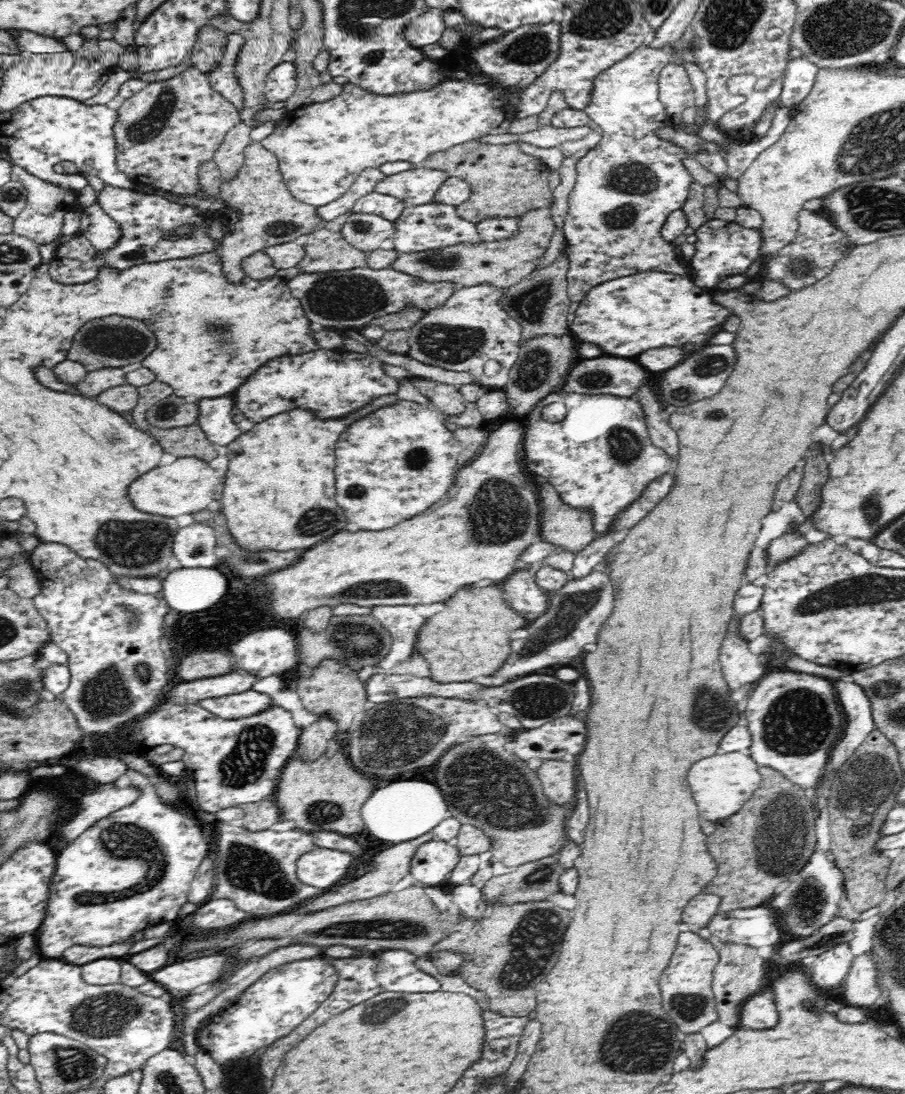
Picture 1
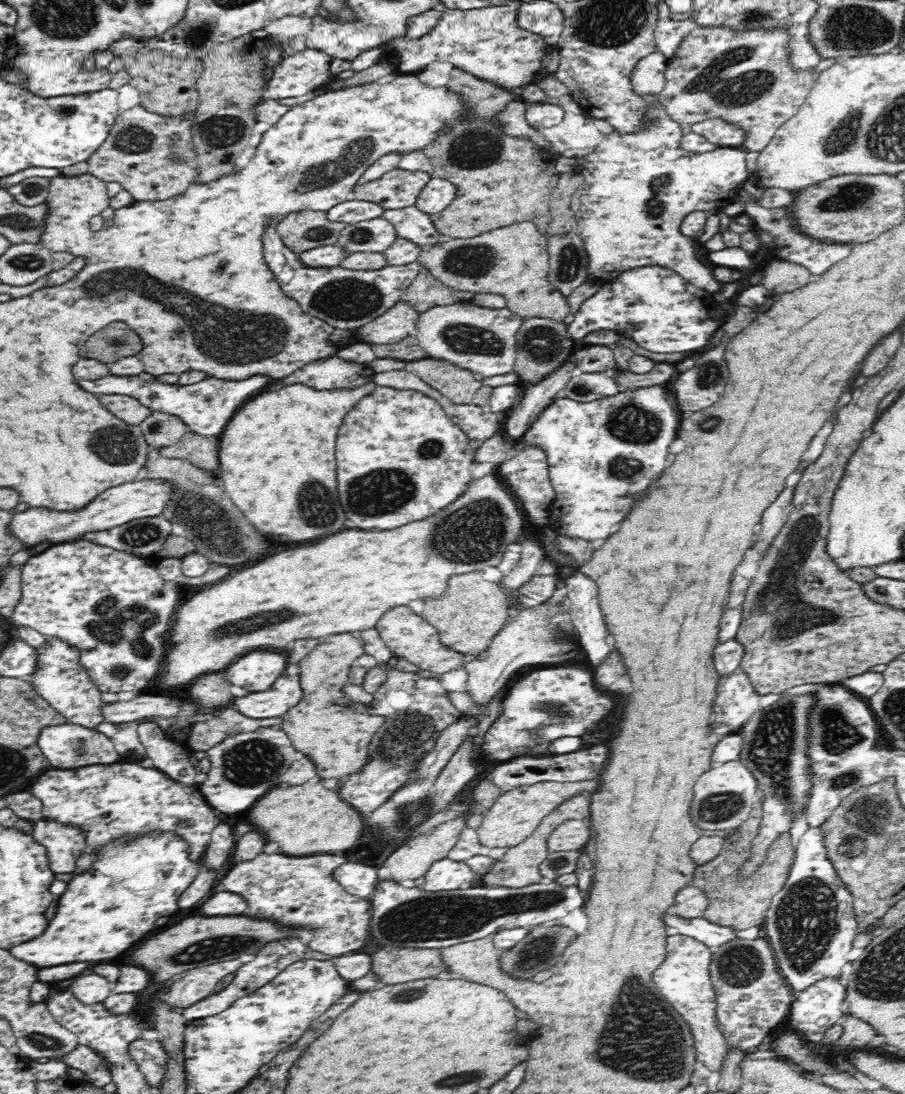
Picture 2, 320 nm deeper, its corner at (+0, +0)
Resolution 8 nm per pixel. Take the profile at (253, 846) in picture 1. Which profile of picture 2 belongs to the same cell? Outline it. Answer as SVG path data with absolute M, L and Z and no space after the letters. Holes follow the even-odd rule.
M282 852L260 853L254 860L236 863L229 870L226 878L220 882L216 892L234 892L246 899L248 908L245 914L256 919L270 919L283 927L310 931L314 936L314 943L308 947L312 951L322 953L334 958L358 951L366 946L370 940L372 901L350 894L335 878L333 872L341 867L347 860L342 856L334 856L335 853L292 856Z

